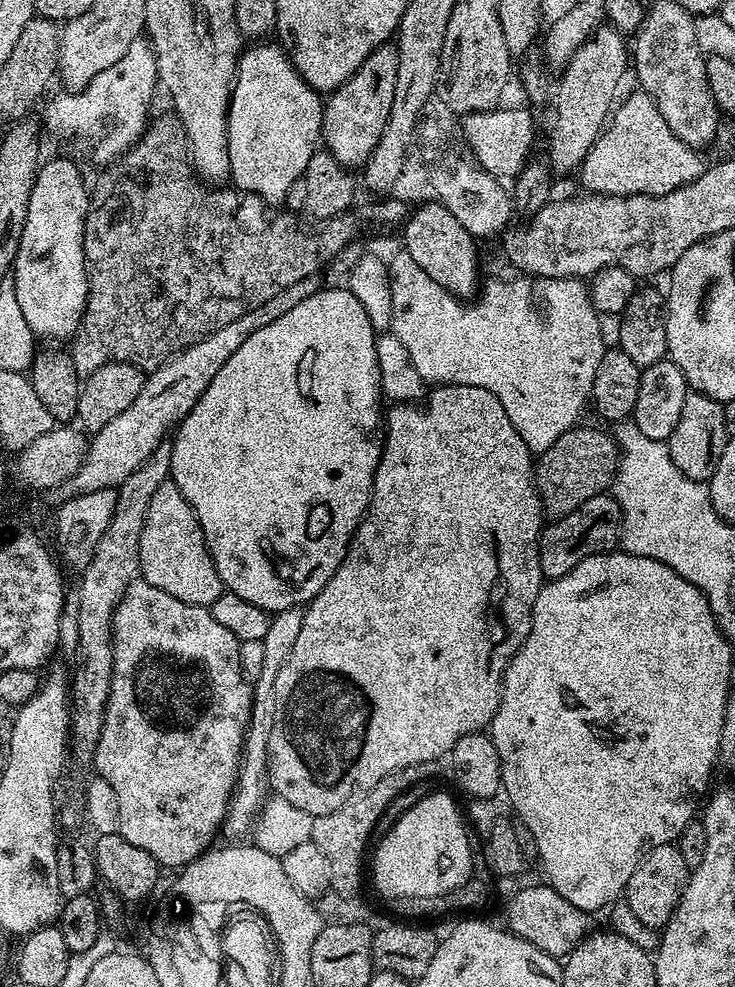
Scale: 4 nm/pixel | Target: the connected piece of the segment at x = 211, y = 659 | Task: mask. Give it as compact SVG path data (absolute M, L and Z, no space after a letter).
M143 578L132 581L126 594L118 602L112 619L112 681L110 694L106 702L106 714L102 722L102 734L94 757L95 775L110 782L114 795L118 797L118 832L126 842L146 850L165 869L191 865L209 851L216 832L221 831L224 816L228 813L228 804L232 801L232 791L236 789L236 779L240 773L240 757L244 755L244 737L248 734L248 723L252 717L252 684L249 677L240 669L240 641L226 626L221 626L208 608L194 606L190 602L178 602L174 594L150 586Z

